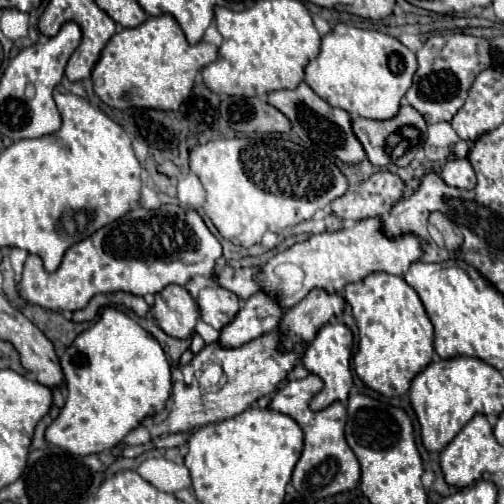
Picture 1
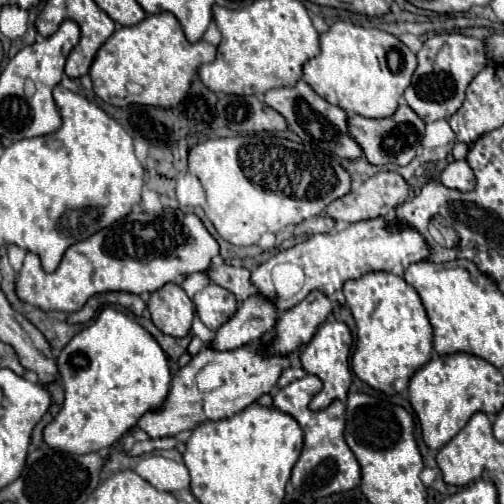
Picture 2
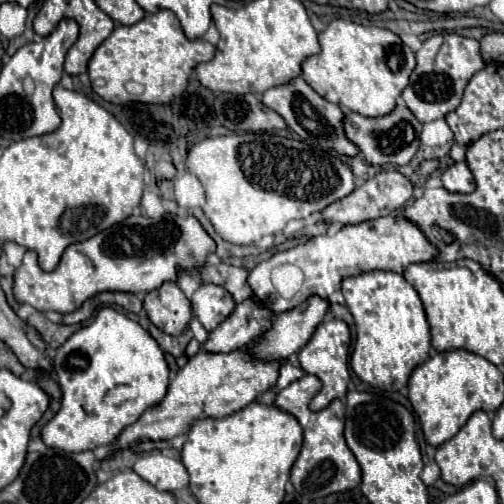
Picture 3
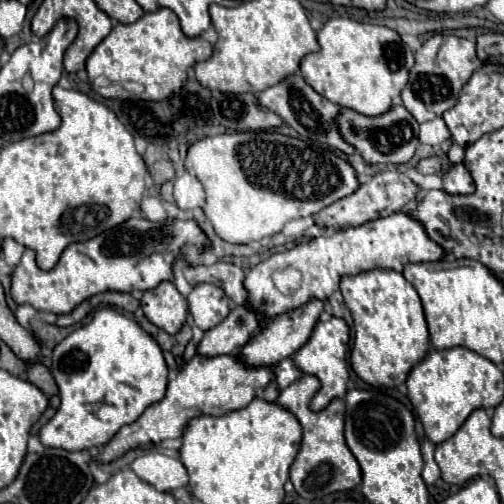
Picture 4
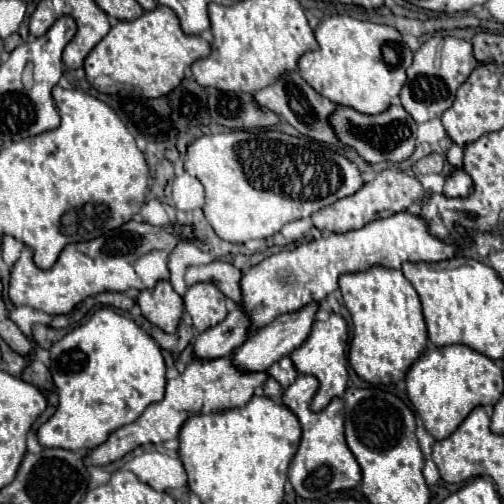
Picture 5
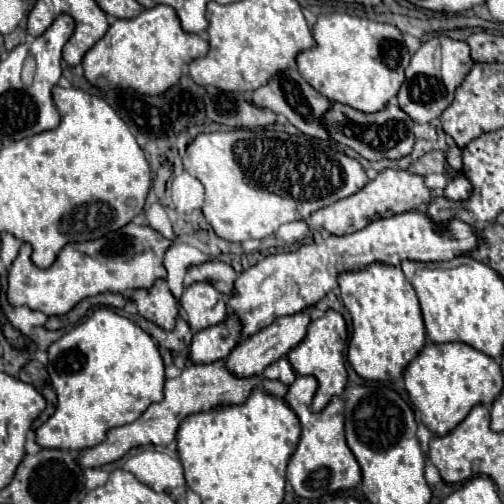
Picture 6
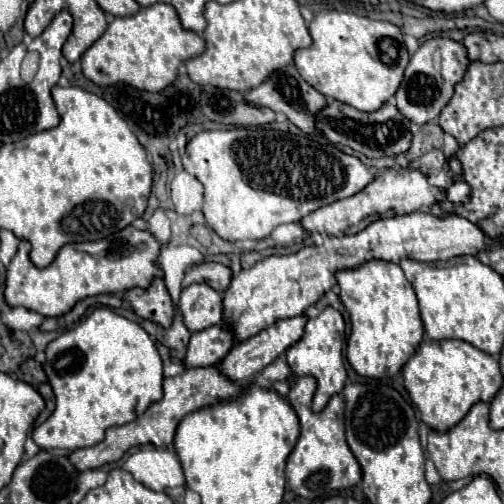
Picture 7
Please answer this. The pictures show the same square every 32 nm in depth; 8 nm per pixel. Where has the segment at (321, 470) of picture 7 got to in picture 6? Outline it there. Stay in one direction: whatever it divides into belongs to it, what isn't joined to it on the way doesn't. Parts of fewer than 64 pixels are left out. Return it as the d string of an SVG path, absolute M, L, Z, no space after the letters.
M296 376L294 384L290 384L284 398L302 424L302 444L298 444L296 452L292 454L286 474L294 492L302 498L320 498L328 492L354 488L362 480L360 466L344 440L344 402L342 398L334 396L322 412L314 414L310 410L310 404L316 388L318 380L314 376Z

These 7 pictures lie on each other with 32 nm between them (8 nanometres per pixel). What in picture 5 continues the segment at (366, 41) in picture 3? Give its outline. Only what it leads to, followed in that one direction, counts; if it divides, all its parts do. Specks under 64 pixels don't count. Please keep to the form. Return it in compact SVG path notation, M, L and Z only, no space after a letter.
M328 16L320 22L314 34L320 48L306 52L300 58L298 70L318 94L362 114L384 112L392 98L400 94L406 84L406 68L412 64L414 54L402 42L396 28L362 22L350 16Z

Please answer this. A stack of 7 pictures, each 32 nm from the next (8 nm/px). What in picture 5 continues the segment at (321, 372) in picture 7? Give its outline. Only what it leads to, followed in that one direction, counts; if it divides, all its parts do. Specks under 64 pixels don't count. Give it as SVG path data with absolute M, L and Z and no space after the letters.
M330 314L330 318L326 322L316 320L312 326L312 332L308 336L308 340L290 354L294 366L298 372L302 374L312 374L320 380L320 388L316 392L316 396L312 398L310 408L314 412L320 412L322 408L328 406L328 402L332 398L342 398L346 392L346 382L348 382L348 370L346 370L346 346L348 346L348 326L344 322L342 316Z

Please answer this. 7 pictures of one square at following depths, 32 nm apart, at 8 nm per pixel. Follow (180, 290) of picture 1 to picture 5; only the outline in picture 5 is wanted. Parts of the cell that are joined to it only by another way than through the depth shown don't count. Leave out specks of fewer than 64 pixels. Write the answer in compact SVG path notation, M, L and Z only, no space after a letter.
M162 280L152 290L142 290L138 296L138 306L142 314L158 328L168 334L178 330L184 314L184 298L174 292L170 282Z

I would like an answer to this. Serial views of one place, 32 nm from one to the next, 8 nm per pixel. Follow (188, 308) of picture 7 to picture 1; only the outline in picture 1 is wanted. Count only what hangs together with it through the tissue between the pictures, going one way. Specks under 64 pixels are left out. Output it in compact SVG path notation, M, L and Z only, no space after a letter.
M208 286L200 290L196 302L200 308L200 318L216 330L228 326L236 318L236 312L242 308L242 300L222 286Z

